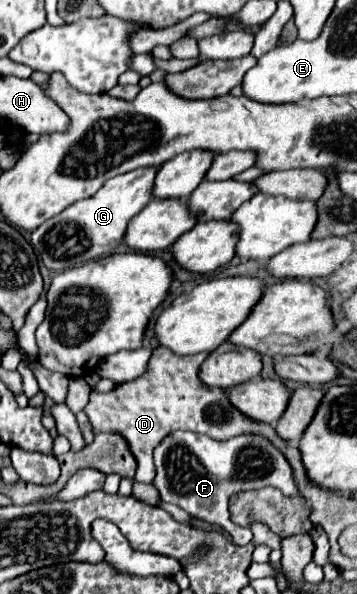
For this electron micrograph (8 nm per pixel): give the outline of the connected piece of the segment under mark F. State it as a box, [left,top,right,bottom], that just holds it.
[154,432,296,546]

